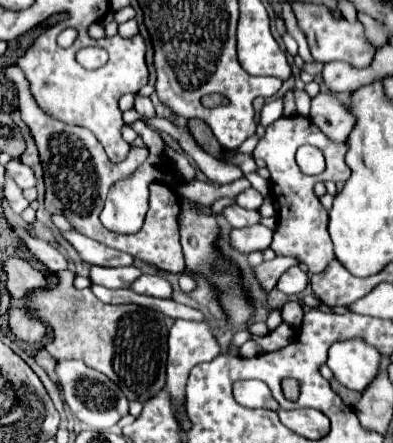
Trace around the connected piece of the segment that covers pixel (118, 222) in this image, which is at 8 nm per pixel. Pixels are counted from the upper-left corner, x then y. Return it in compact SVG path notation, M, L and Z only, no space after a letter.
M135 121L135 123L131 123L129 127L135 127L135 133L141 135L141 139L145 141L145 145L147 145L147 149L149 149L151 155L149 155L149 159L147 159L131 177L115 183L115 185L111 187L111 191L109 191L109 195L107 195L105 209L101 211L101 223L103 223L109 231L113 231L113 233L135 233L135 231L141 229L149 209L149 205L145 204L148 201L149 183L153 183L153 181L165 182L163 171L167 169L165 165L169 163L167 157L165 157L165 153L163 153L163 141L161 141L161 137L159 137L157 131L153 131L153 129L151 129L147 123L143 123L143 121Z

